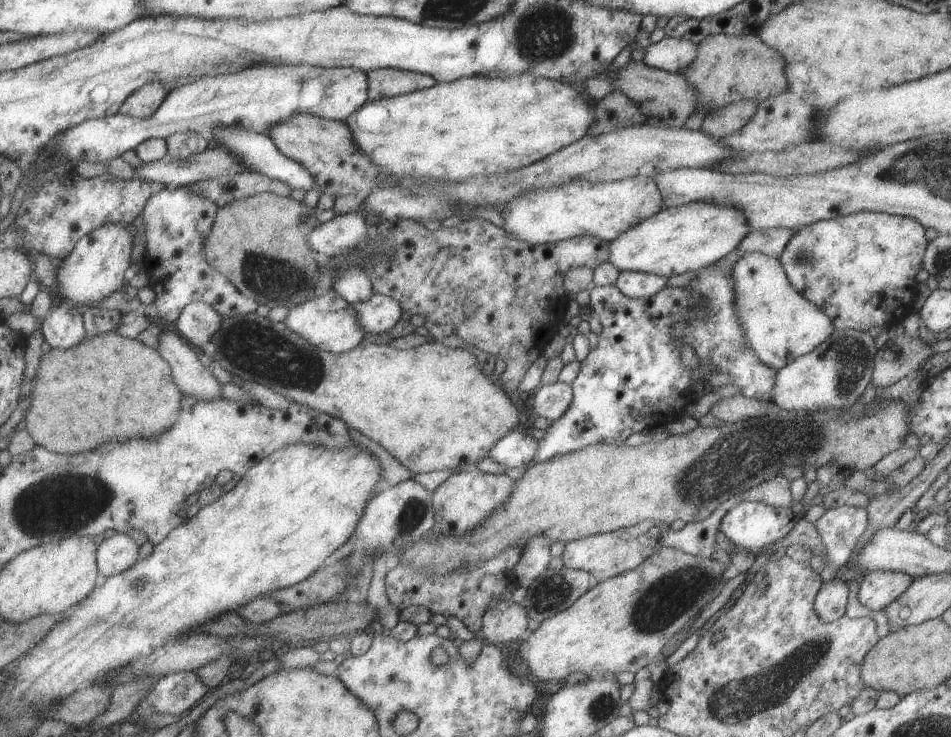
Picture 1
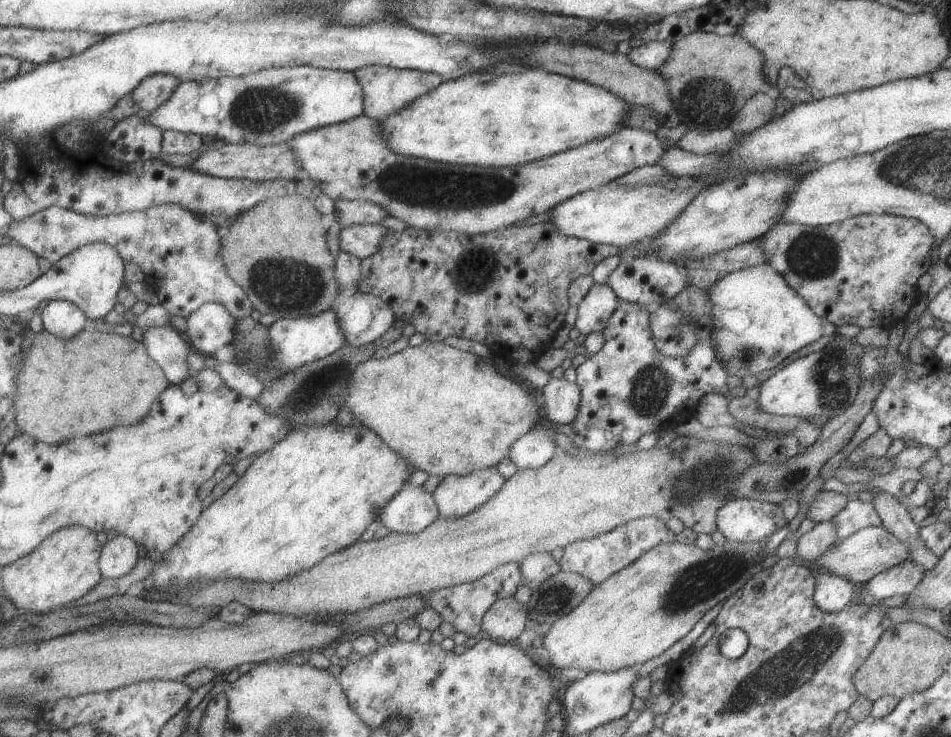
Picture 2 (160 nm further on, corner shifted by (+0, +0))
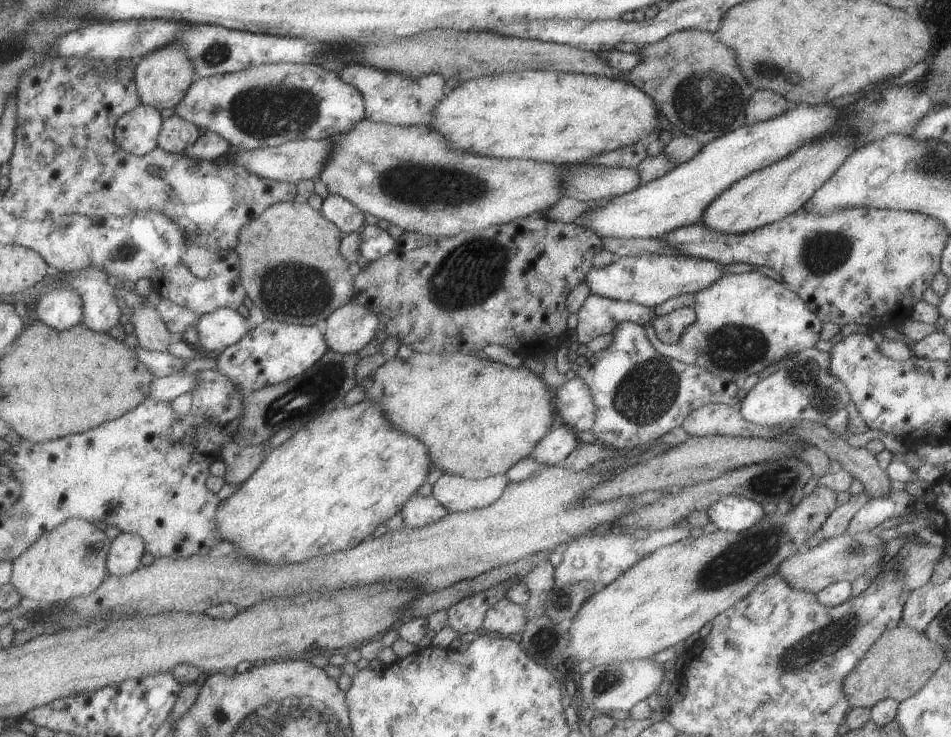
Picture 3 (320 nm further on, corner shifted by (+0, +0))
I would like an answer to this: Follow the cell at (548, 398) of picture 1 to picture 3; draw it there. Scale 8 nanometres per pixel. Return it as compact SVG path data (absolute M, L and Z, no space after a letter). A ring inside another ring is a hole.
M581 378L567 379L563 386L553 389L553 394L558 423L569 425L576 433L592 428L596 417L595 403Z

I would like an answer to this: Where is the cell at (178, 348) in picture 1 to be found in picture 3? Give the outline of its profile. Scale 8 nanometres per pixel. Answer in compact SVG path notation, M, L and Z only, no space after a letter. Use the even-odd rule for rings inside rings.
M147 304L135 305L129 321L133 325L138 346L145 350L165 351L169 345L169 331L156 311Z

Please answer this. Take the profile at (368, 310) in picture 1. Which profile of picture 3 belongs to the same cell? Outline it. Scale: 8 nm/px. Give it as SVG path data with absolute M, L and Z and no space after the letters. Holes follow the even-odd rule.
M351 302L336 308L320 326L327 348L342 355L356 353L378 330L375 315Z

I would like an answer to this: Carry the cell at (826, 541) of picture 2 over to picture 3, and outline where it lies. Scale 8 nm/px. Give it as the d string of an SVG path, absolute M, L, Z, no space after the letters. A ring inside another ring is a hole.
M865 489L859 494L851 495L847 502L835 507L835 510L823 521L818 532L827 539L845 533L851 517L869 499L871 499L870 494Z

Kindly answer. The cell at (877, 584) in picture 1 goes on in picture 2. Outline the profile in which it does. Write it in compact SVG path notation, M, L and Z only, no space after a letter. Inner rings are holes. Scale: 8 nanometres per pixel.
M907 558L883 572L878 572L864 583L864 586L877 600L893 595L907 596L922 581L923 573L921 566Z

